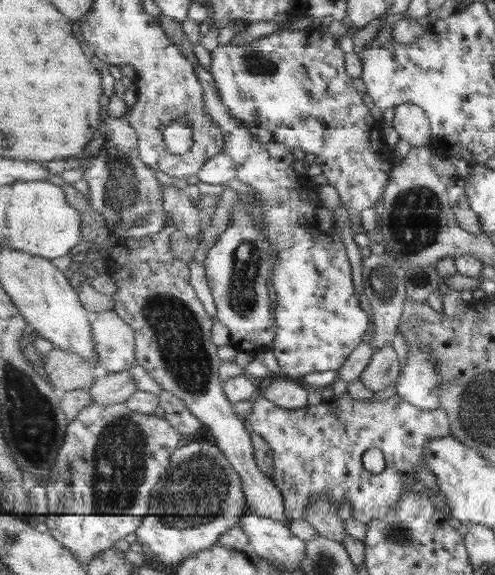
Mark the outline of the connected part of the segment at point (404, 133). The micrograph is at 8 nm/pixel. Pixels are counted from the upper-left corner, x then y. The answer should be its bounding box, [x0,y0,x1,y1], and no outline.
[389,103,432,146]

